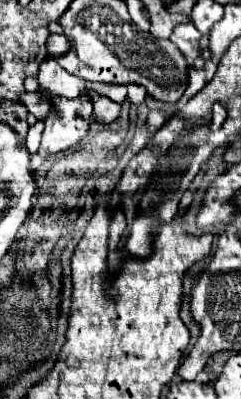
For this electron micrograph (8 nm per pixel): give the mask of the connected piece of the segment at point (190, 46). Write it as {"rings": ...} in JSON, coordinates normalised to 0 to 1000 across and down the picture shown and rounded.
{"rings":[[[801,58],[784,63],[734,63],[718,73],[718,88],[710,88],[710,103],[768,133],[776,148],[809,148],[809,143],[834,143],[851,153],[876,148],[876,128],[867,123],[834,123],[826,118],[826,98],[834,98],[834,83],[809,73]]]}

